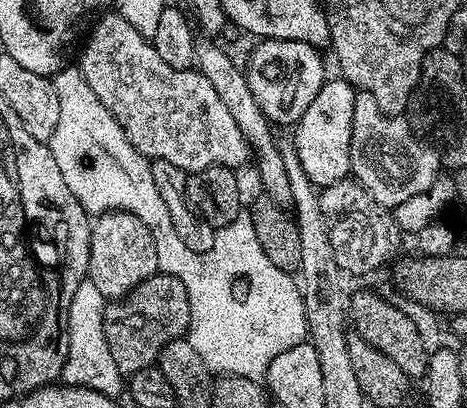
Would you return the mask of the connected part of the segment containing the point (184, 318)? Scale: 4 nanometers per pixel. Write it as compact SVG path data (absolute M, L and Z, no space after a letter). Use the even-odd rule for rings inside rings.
M152 274L123 298L109 301L102 310L102 338L112 357L112 365L121 375L130 376L160 361L162 348L175 338L187 335L190 324L190 300L182 280L169 274Z

